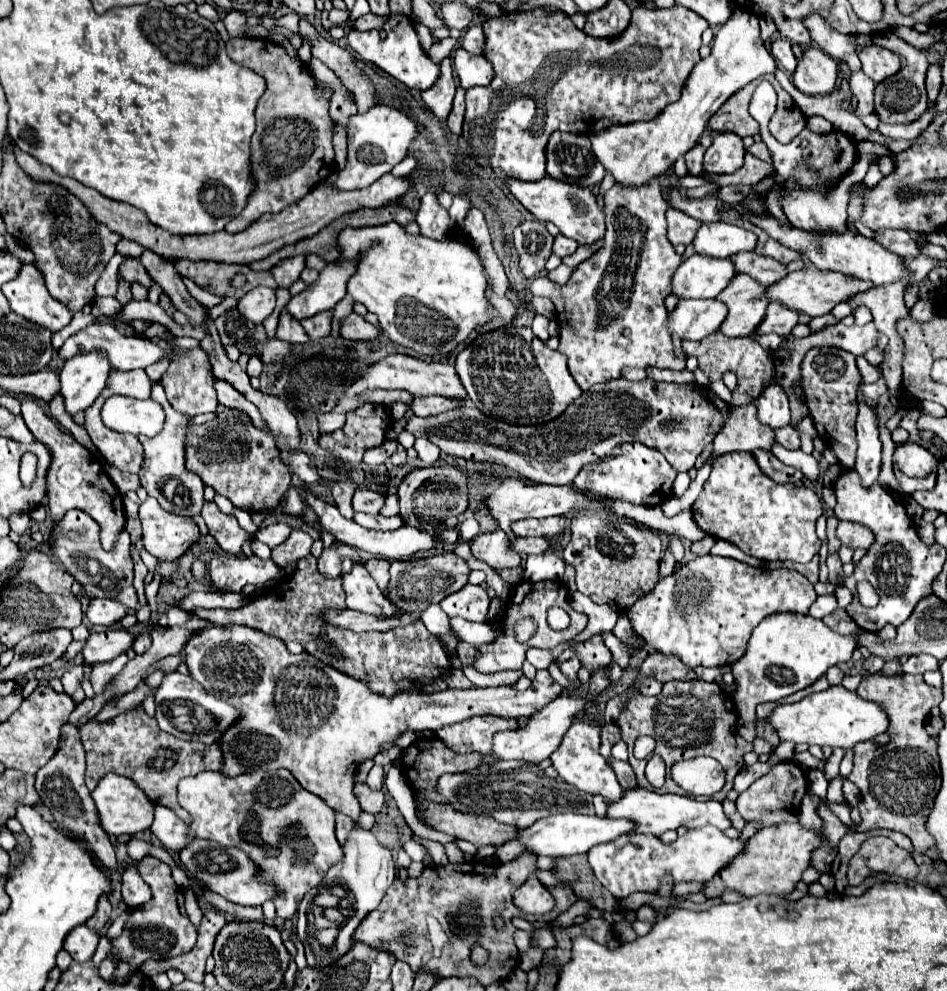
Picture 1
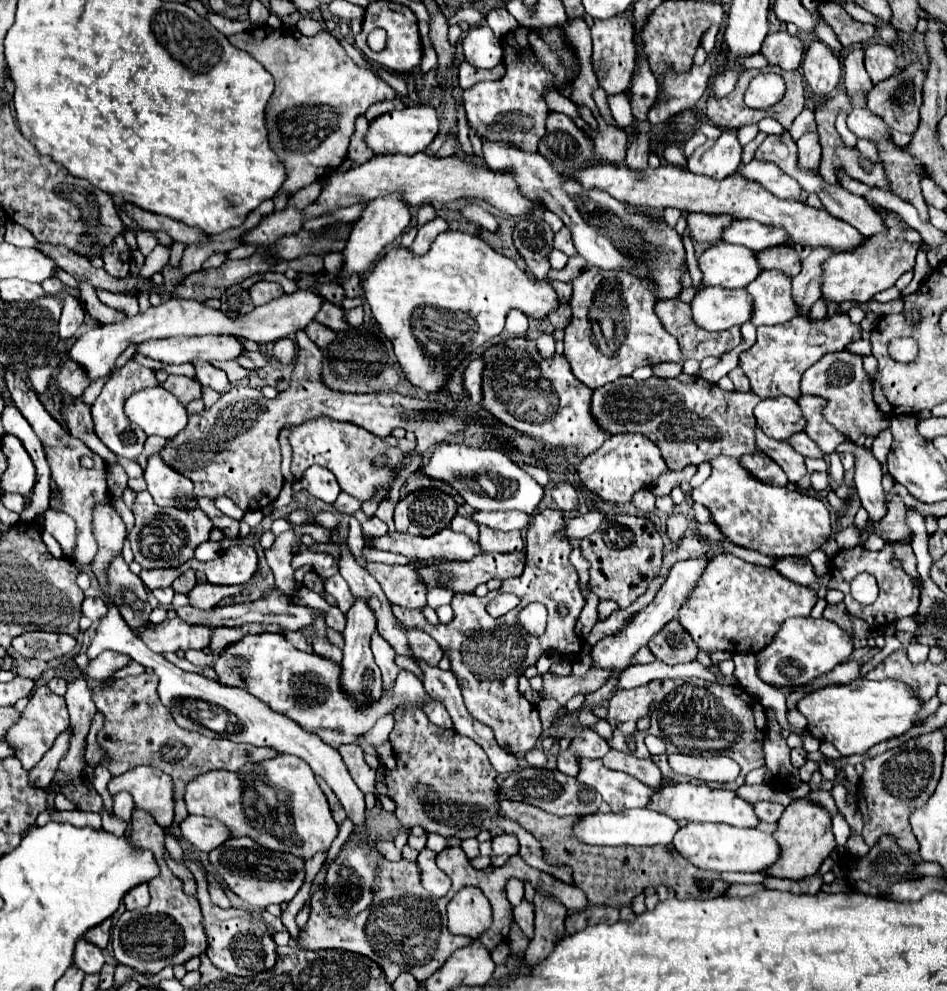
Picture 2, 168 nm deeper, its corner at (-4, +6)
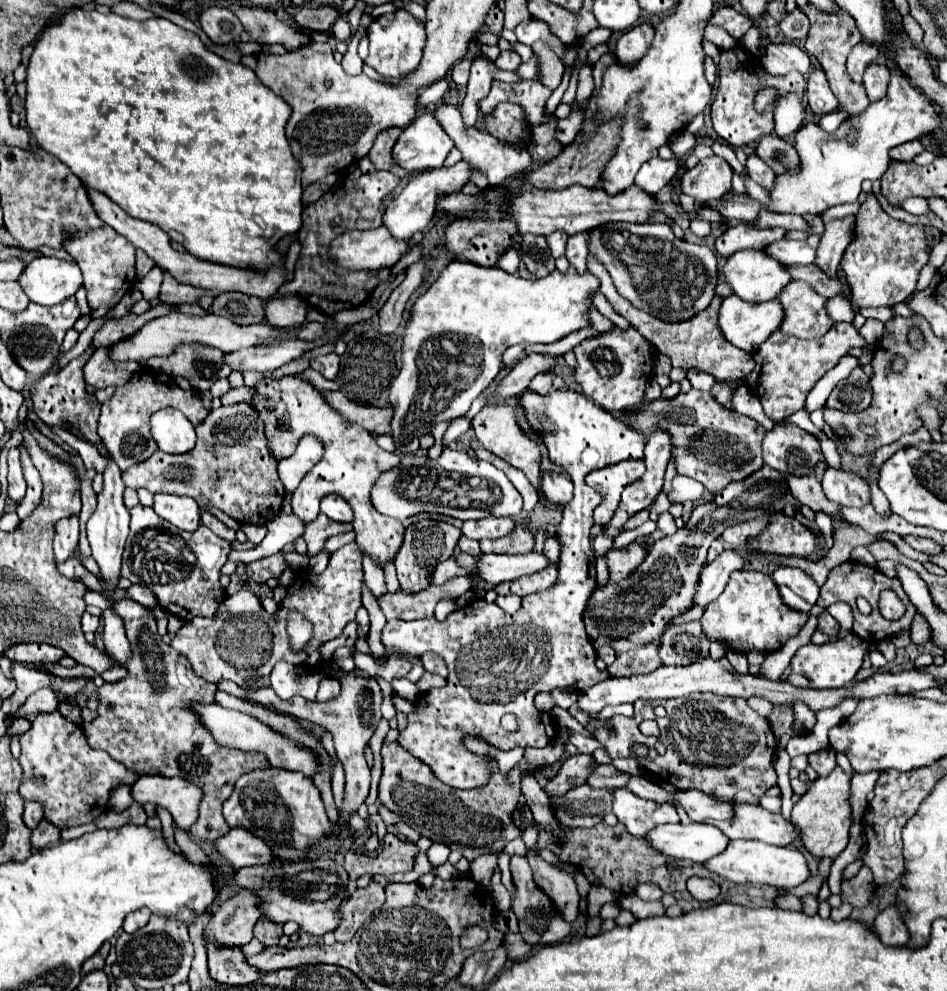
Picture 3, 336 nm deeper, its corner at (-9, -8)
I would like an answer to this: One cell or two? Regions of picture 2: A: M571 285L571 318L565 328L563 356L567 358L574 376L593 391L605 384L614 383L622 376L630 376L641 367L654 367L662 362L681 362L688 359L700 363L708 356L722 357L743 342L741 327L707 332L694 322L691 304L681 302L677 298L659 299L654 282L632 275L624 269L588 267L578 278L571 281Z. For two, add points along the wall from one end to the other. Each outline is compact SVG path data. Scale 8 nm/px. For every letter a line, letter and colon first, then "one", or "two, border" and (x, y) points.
A: two, border (659, 299), (654, 304), (655, 313), (665, 329), (677, 340), (683, 360)

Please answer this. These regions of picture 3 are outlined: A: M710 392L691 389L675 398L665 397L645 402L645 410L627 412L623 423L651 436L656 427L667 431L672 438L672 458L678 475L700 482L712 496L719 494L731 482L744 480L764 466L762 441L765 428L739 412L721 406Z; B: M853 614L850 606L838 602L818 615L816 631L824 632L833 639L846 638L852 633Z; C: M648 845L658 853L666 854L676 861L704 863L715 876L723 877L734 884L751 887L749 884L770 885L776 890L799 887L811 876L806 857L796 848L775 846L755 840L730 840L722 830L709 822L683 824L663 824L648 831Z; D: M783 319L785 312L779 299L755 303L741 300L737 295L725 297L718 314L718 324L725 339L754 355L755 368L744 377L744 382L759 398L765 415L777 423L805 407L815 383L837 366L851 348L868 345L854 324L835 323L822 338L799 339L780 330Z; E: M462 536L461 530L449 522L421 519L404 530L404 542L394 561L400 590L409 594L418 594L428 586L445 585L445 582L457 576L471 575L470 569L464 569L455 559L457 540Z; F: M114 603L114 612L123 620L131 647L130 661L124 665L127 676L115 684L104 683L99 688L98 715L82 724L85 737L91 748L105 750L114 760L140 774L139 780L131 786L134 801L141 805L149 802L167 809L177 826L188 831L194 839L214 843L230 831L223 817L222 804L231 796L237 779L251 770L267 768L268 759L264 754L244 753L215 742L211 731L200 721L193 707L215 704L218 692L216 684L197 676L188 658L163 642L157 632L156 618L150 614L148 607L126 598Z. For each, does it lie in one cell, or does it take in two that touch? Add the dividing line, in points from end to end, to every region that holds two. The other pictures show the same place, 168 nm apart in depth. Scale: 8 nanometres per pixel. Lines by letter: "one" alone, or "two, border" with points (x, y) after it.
A: one
B: two, border (827, 609), (826, 611), (838, 624), (838, 638)
C: two, border (730, 840), (720, 853), (703, 862)
D: two, border (779, 329), (767, 338), (753, 354)
E: two, border (454, 556), (451, 555), (434, 568), (430, 579), (432, 583)
F: two, border (140, 776), (154, 773), (175, 775), (191, 781), (202, 791), (198, 817), (189, 831)

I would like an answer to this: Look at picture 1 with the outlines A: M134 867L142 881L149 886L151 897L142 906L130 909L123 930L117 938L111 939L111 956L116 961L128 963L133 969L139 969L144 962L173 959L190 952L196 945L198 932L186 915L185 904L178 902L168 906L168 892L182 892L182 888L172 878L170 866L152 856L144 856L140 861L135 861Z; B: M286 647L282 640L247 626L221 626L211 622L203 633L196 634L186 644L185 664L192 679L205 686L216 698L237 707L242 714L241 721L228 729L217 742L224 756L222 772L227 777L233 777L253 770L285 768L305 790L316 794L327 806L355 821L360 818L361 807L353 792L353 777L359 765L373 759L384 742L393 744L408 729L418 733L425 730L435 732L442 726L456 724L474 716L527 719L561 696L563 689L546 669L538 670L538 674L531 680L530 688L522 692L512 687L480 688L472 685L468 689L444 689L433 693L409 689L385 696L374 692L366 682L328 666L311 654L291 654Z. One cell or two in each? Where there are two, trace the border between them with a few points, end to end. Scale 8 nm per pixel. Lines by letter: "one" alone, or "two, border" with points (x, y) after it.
A: one
B: one

